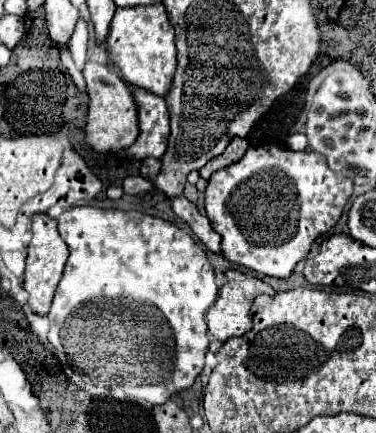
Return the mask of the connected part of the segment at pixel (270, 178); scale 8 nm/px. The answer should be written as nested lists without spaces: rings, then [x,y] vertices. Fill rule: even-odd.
[[[268,142],[262,146],[250,146],[238,162],[216,170],[210,176],[204,192],[204,208],[212,228],[222,236],[222,256],[226,260],[266,276],[288,278],[294,266],[310,254],[314,240],[336,226],[352,192],[354,184],[332,172],[324,156],[318,152],[294,152],[284,144]]]

